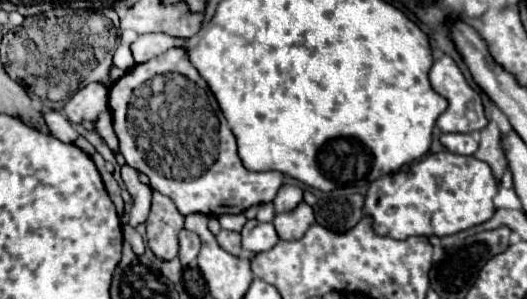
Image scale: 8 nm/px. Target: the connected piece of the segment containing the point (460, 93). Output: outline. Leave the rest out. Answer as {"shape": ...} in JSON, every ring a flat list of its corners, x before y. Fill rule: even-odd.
{"shape":[[442,55,440,59,434,61,432,69,430,69,430,83,432,89,436,93,440,93,442,97,446,97,448,101,448,109,438,117,436,125,440,127,442,133,472,133,472,131,480,131,486,127,486,117,484,117,484,107,482,107,482,99,480,95,466,83,462,71,458,69,458,65,452,61,452,57]]}

